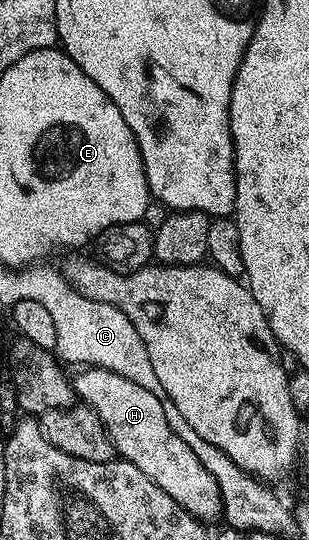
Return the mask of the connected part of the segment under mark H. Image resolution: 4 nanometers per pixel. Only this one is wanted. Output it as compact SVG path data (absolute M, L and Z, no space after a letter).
M86 367L75 373L78 373L73 374L72 377L75 398L80 399L81 404L89 405L95 415L104 423L117 456L123 461L140 467L140 471L144 471L144 475L148 475L148 479L152 479L152 483L156 483L156 487L160 487L160 491L172 495L172 499L176 499L176 503L180 503L180 507L184 507L184 511L188 511L199 521L211 523L210 521L219 520L222 517L220 487L216 483L216 479L212 479L208 467L204 467L204 463L200 463L200 459L196 459L196 455L192 455L192 447L188 447L188 443L184 443L184 439L180 439L180 435L176 435L176 431L172 431L168 419L164 419L164 407L160 403L160 399L156 399L156 395L152 395L152 391L144 391L144 387L140 387L140 383L132 383L132 379L124 379L124 375L116 375L116 371Z

